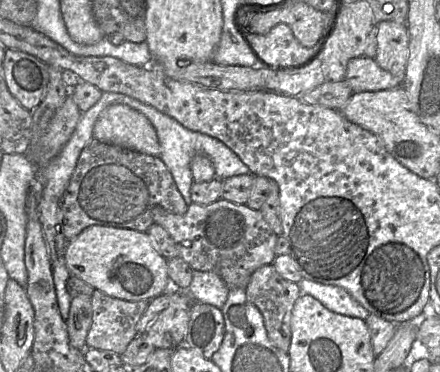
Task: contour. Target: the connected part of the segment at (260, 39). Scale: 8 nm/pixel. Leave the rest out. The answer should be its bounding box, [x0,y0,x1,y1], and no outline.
[238,19,317,64]

